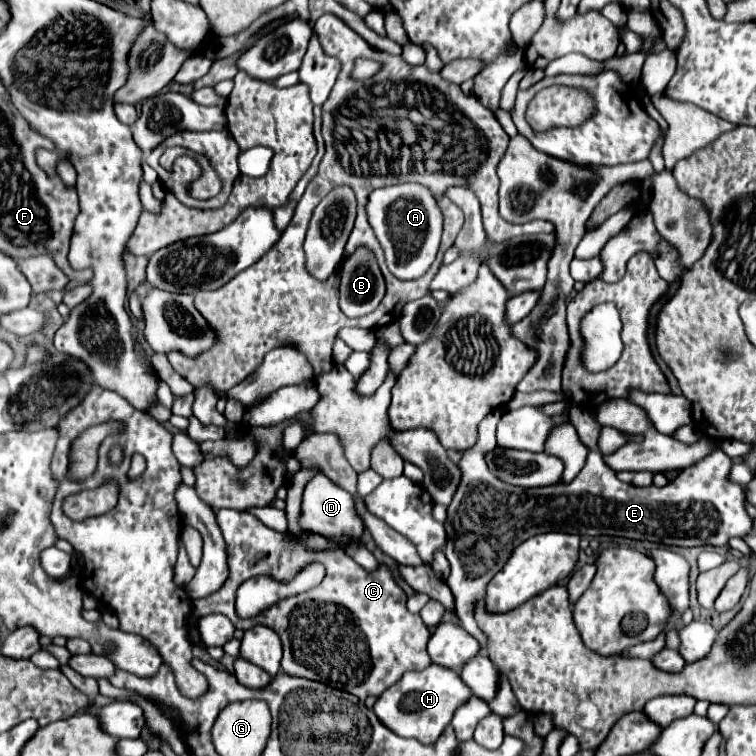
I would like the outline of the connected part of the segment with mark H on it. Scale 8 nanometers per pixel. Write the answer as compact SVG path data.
M429 665L421 673L405 673L399 683L389 687L377 699L373 711L381 719L381 723L399 737L417 739L425 745L431 745L451 723L455 709L459 709L459 705L465 705L471 695L471 689L455 671L441 665Z

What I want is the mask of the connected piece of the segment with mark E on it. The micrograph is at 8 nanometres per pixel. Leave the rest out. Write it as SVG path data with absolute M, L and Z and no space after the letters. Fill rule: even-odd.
M573 407L569 421L579 433L579 439L587 443L589 457L585 467L571 483L557 483L537 489L521 489L499 481L485 463L485 455L497 447L496 429L503 411L491 411L478 426L475 445L461 457L461 485L447 507L447 547L445 555L451 563L451 575L447 585L455 597L455 615L461 627L479 639L485 653L485 635L475 623L475 605L485 597L487 583L505 565L511 551L533 535L563 531L597 537L617 535L629 539L645 539L663 545L677 547L725 547L733 537L745 537L753 533L753 517L749 517L745 505L745 489L729 479L733 461L723 451L713 451L703 461L683 469L665 487L645 487L645 491L621 483L615 471L607 467L603 453L599 453L599 429L601 425L587 411Z

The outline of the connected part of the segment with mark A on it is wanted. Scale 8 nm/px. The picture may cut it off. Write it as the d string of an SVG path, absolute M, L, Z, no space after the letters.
M419 183L381 187L369 193L365 209L369 225L385 253L389 271L399 279L417 279L425 275L435 261L443 231L443 215L433 193Z

